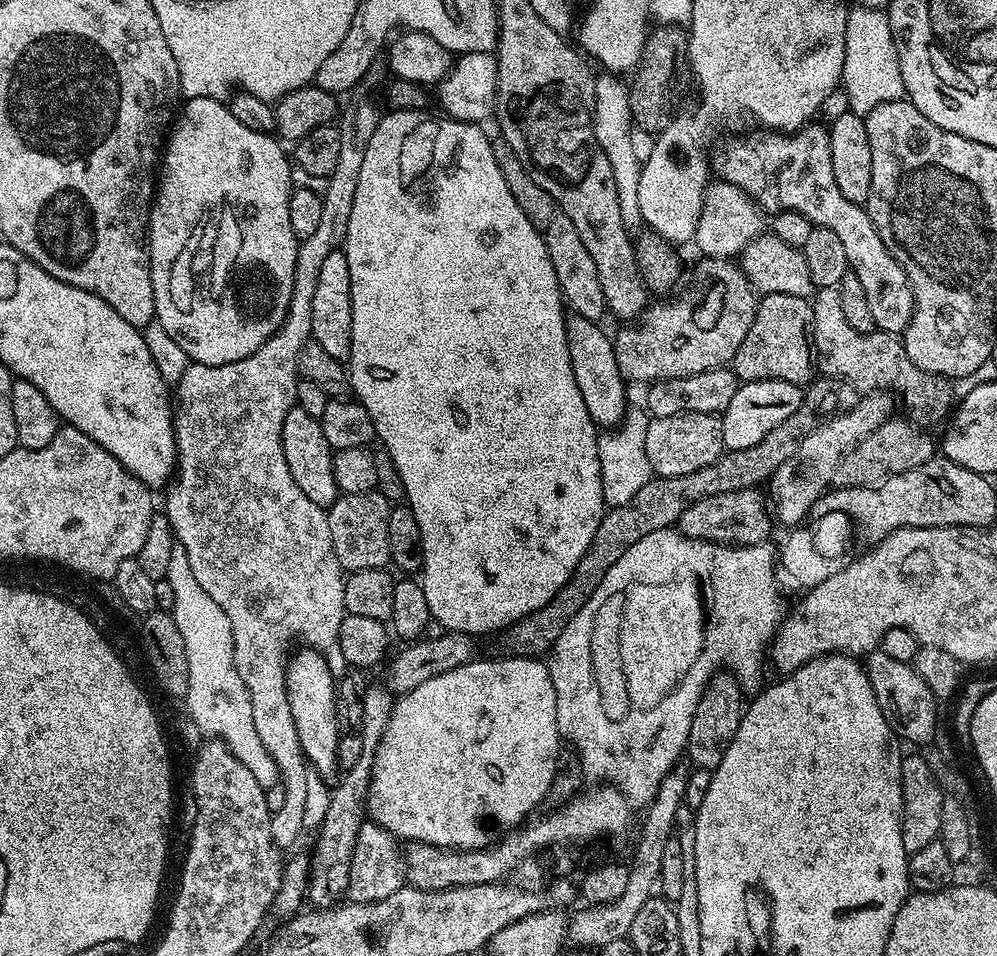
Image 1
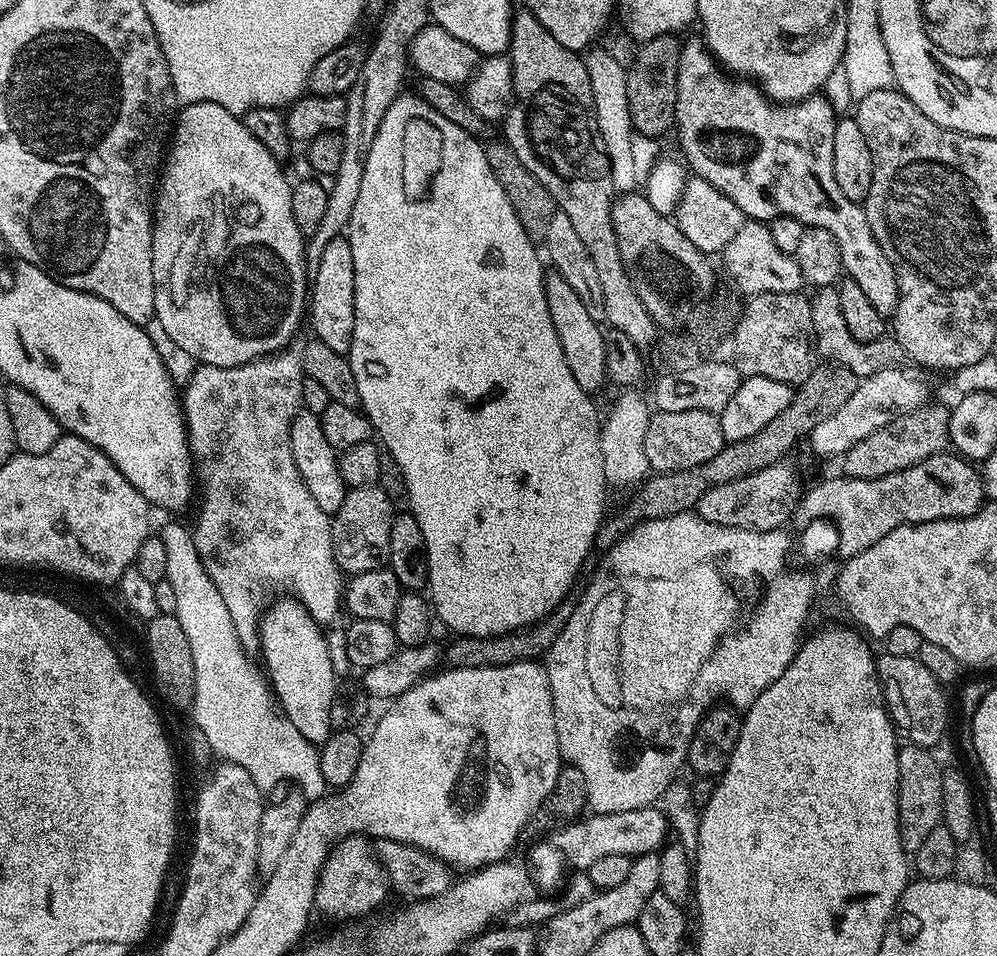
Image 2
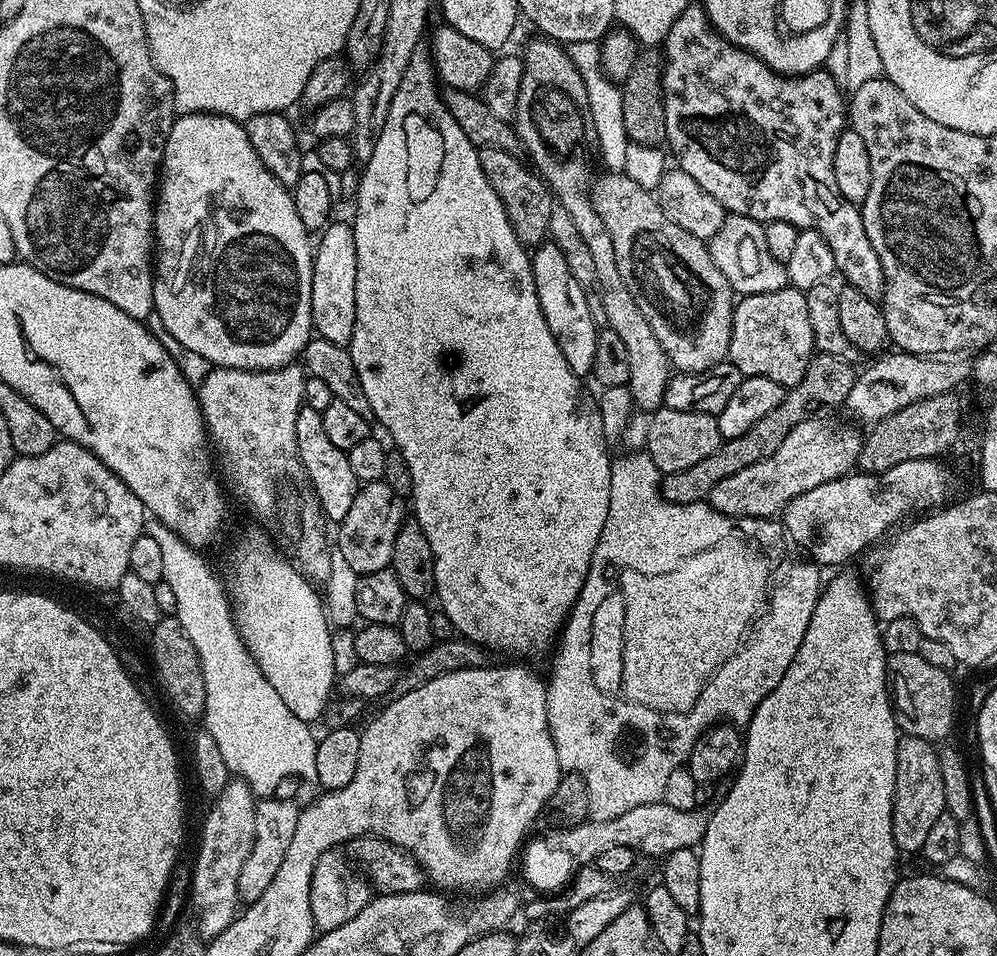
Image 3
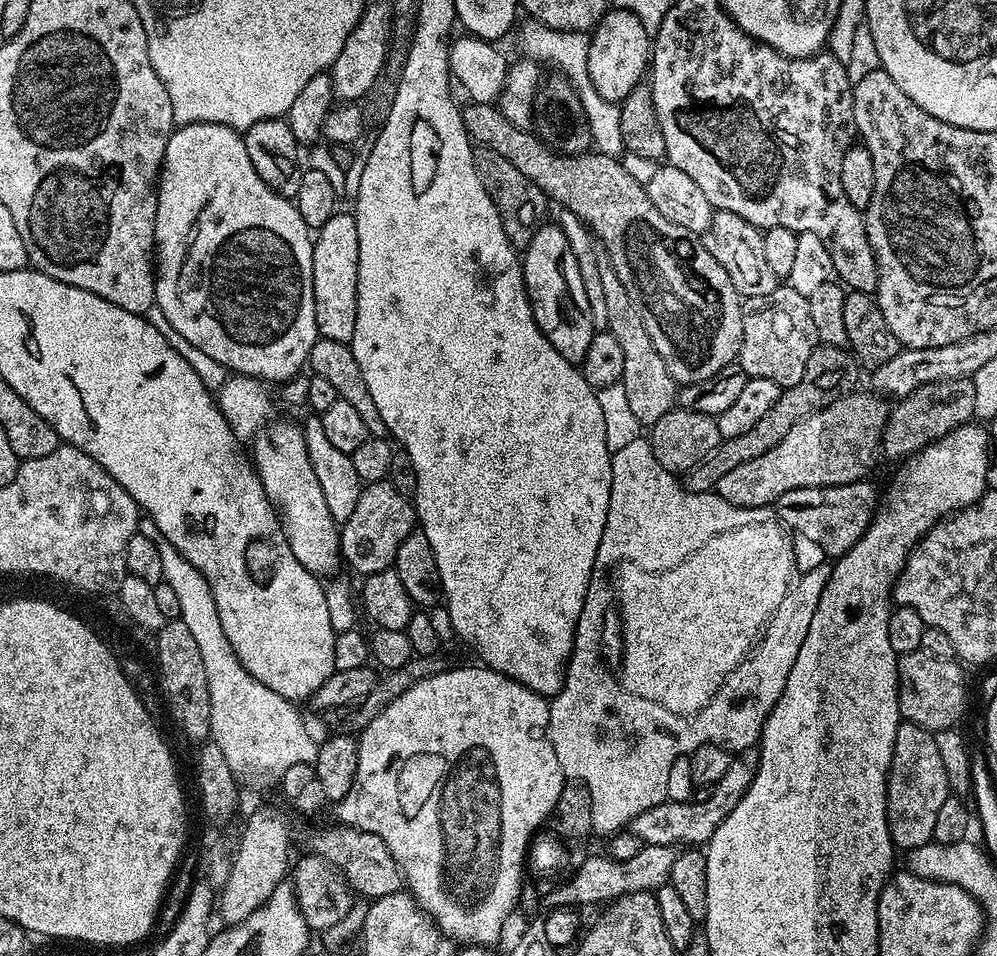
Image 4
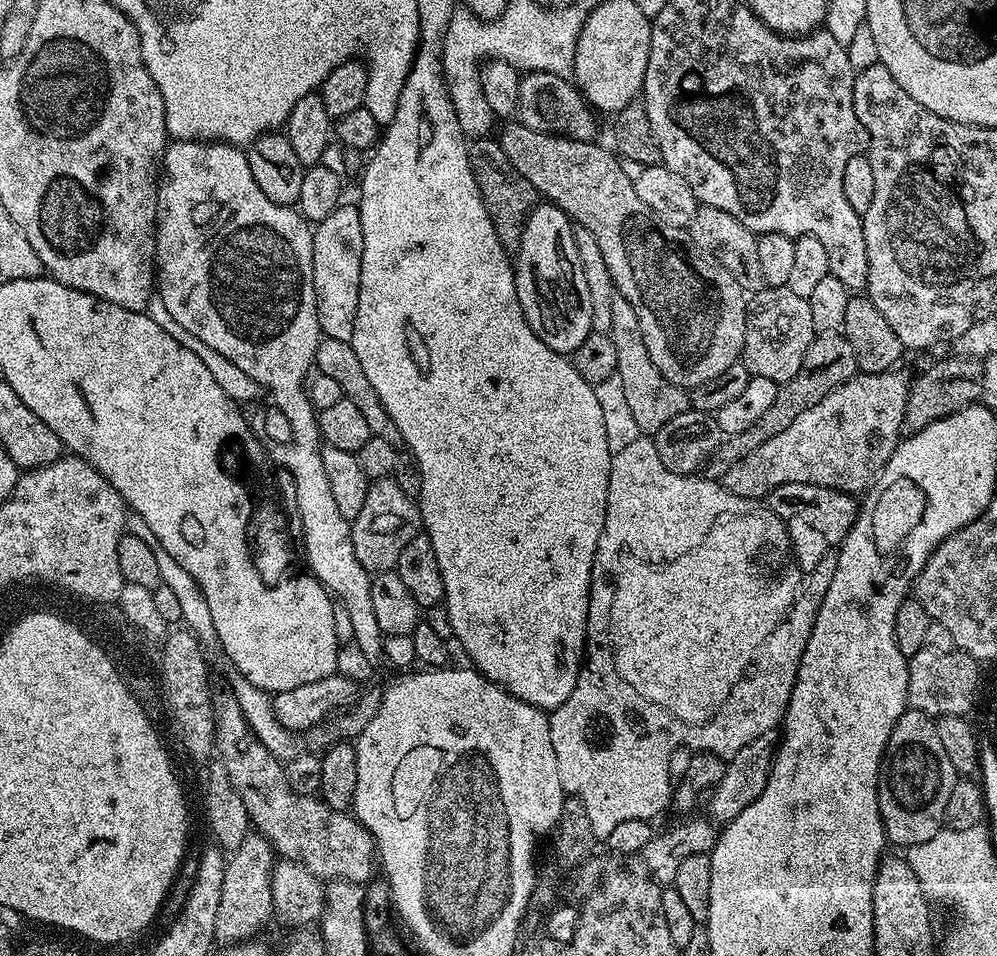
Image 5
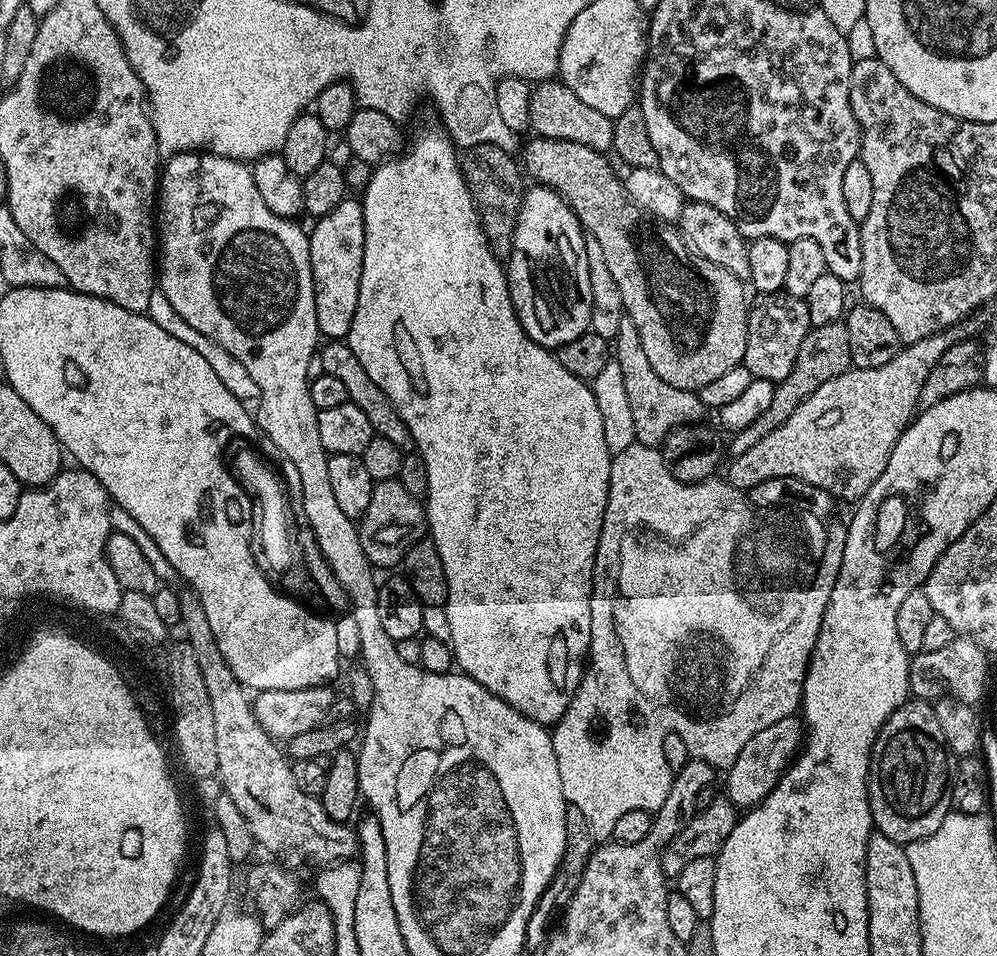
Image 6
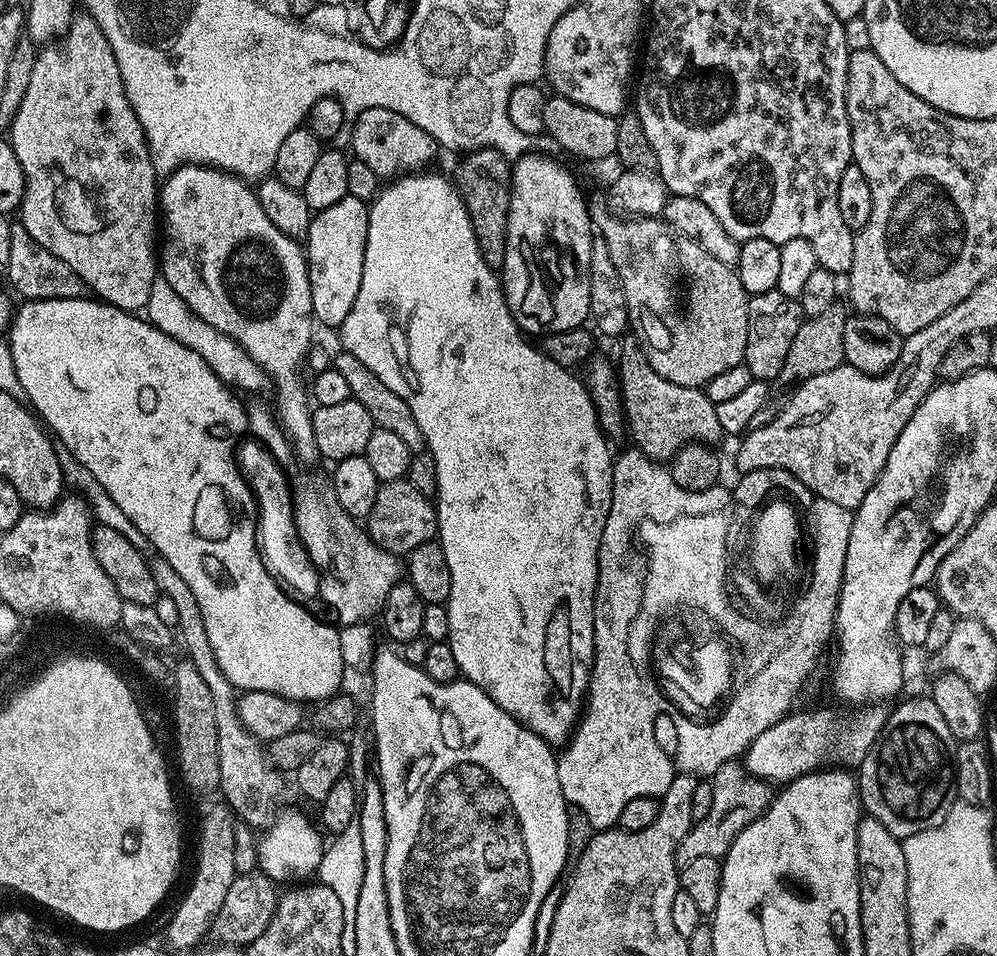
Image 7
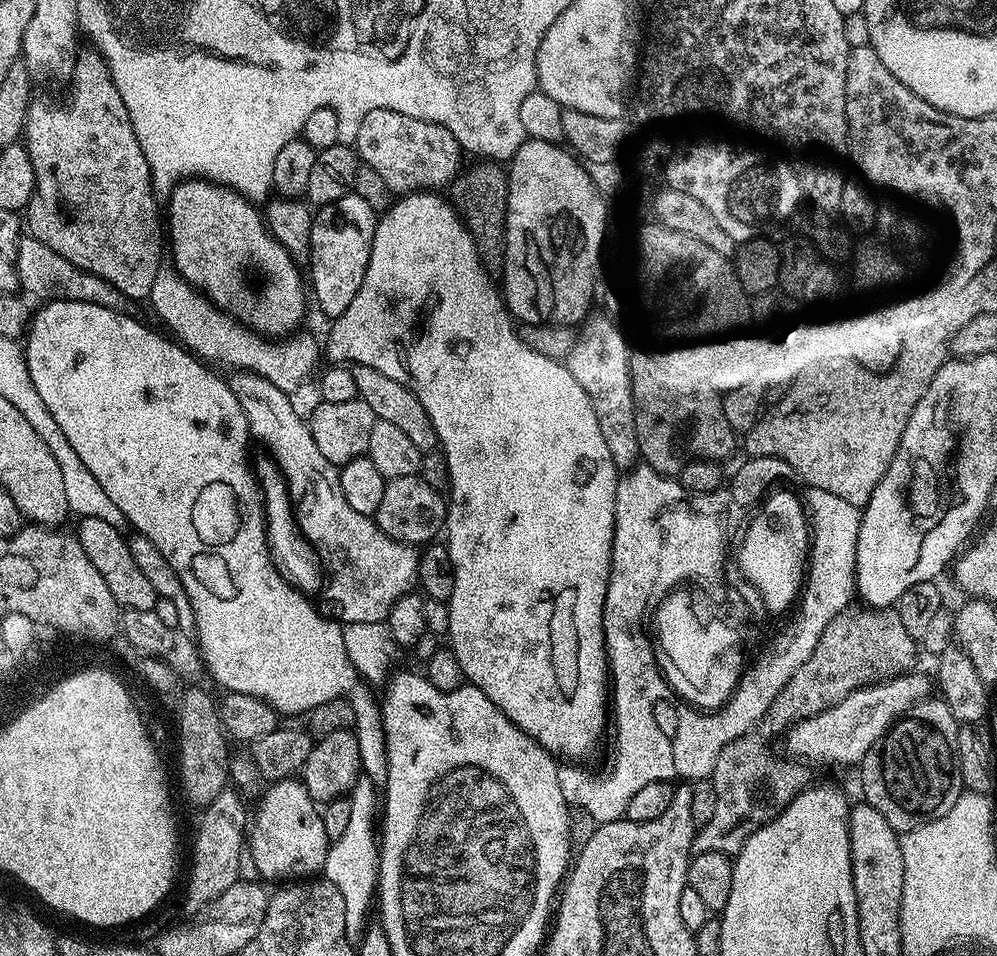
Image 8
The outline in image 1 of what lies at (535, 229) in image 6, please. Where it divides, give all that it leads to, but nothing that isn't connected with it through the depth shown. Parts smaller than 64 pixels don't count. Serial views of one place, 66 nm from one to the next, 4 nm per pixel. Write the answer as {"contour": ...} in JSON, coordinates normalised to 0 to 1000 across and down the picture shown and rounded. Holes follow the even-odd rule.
{"contour":[[[574,328],[568,334],[568,358],[572,362],[572,379],[576,383],[576,395],[580,400],[580,408],[584,408],[584,421],[588,421],[588,429],[592,429],[594,440],[606,450],[617,449],[625,438],[628,430],[626,423],[626,392],[620,387],[620,379],[616,376],[614,351],[602,344],[597,335],[589,335]]]}

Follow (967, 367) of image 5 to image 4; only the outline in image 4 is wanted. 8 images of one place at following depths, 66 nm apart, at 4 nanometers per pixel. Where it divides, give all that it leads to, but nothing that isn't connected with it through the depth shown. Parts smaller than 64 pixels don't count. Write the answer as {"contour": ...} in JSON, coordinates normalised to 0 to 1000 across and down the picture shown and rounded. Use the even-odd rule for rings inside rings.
{"contour":[[[942,397],[917,408],[912,414],[900,417],[894,424],[891,440],[887,447],[885,473],[889,478],[906,482],[918,473],[924,473],[930,464],[952,456],[958,448],[964,448],[977,436],[977,400],[965,397]]]}

